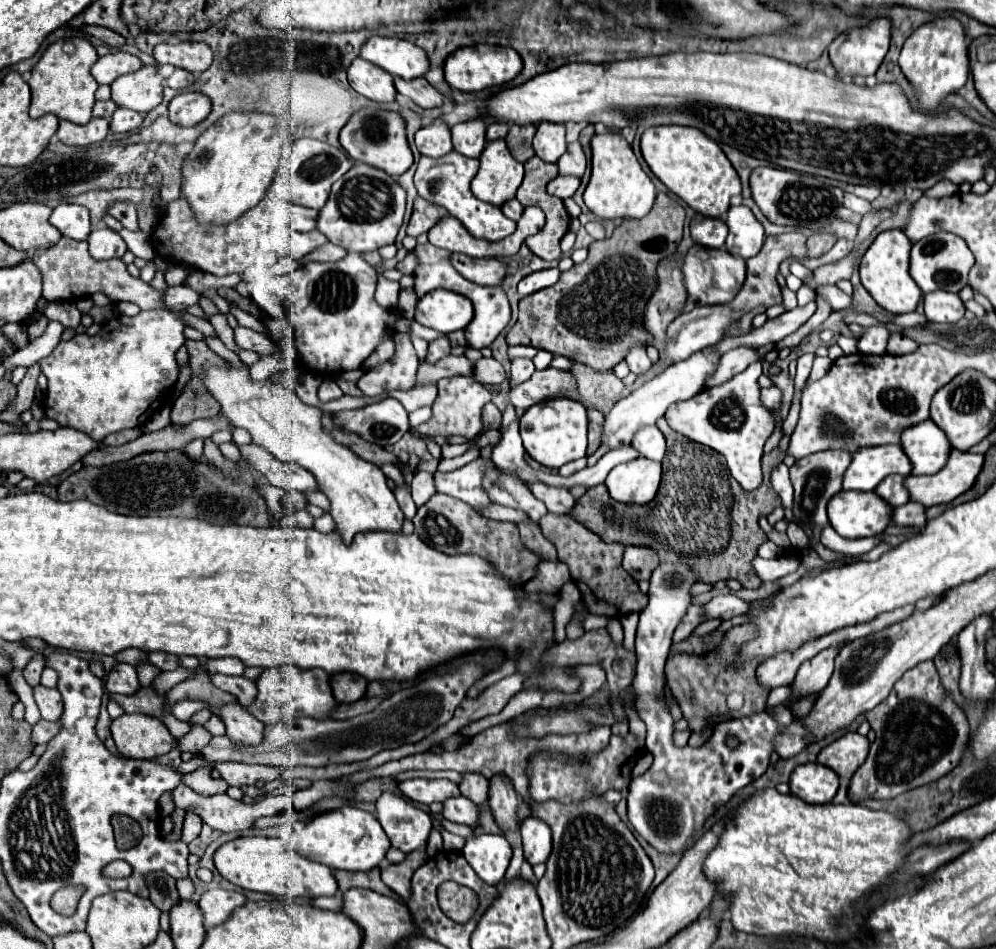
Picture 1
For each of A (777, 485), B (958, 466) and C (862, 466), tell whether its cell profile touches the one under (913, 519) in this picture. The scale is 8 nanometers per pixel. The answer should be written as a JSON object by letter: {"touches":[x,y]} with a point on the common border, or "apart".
{"A":"apart","B":{"touches":[918,502]},"C":"apart"}

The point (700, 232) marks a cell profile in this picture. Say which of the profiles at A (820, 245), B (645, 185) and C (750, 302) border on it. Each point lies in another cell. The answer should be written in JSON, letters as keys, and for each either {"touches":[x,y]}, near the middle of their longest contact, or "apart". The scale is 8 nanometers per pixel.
{"A":"apart","B":"apart","C":"apart"}

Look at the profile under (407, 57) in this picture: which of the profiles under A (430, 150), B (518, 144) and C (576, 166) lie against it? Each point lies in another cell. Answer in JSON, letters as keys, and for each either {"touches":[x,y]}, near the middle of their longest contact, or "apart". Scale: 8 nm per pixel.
{"A":"apart","B":"apart","C":"apart"}

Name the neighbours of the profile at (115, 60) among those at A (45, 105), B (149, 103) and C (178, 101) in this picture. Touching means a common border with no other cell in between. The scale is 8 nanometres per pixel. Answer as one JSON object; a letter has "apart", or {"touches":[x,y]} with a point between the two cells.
{"A":{"touches":[92,73]},"B":{"touches":[126,74]},"C":"apart"}

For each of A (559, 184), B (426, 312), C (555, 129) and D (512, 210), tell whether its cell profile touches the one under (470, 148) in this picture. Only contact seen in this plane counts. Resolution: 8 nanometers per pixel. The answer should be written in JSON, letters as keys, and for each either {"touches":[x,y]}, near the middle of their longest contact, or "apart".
{"A":"apart","B":"apart","C":"apart","D":"apart"}

